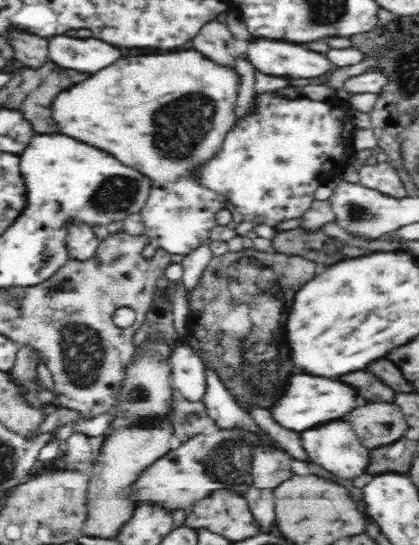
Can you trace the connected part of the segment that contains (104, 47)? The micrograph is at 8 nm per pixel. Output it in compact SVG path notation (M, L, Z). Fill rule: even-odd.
M55 35L48 41L49 59L59 67L76 71L100 71L120 59L120 51L98 38L80 39Z

